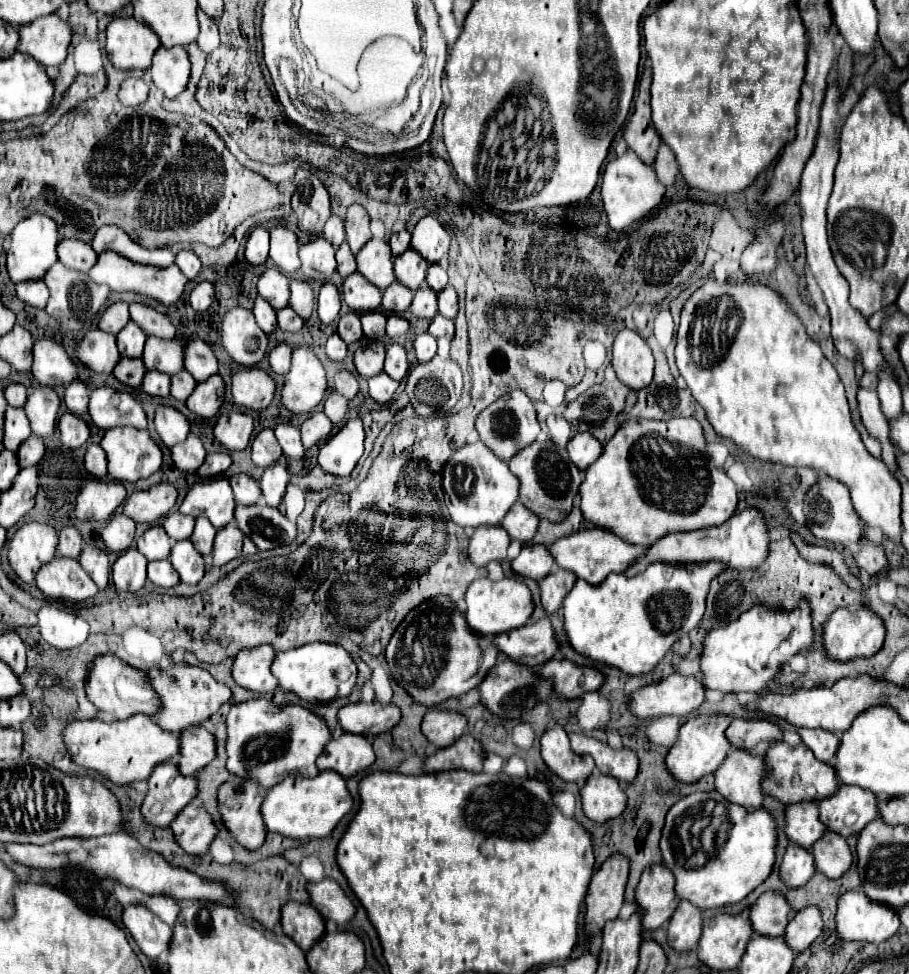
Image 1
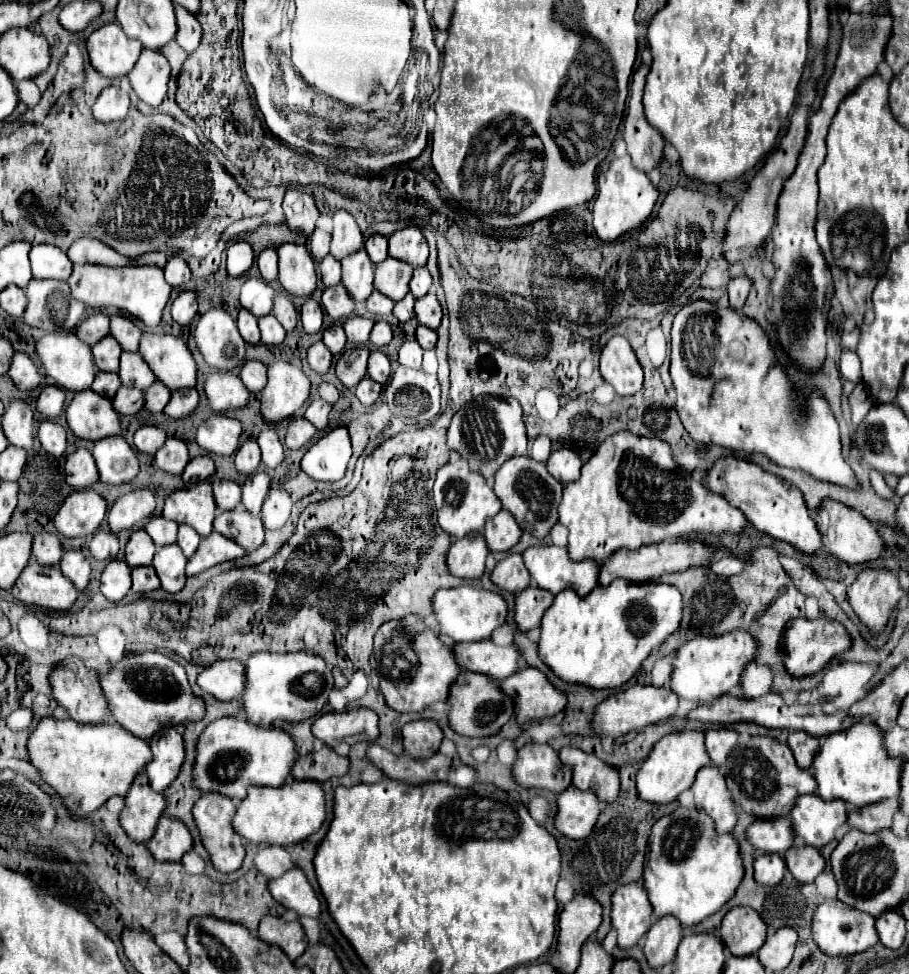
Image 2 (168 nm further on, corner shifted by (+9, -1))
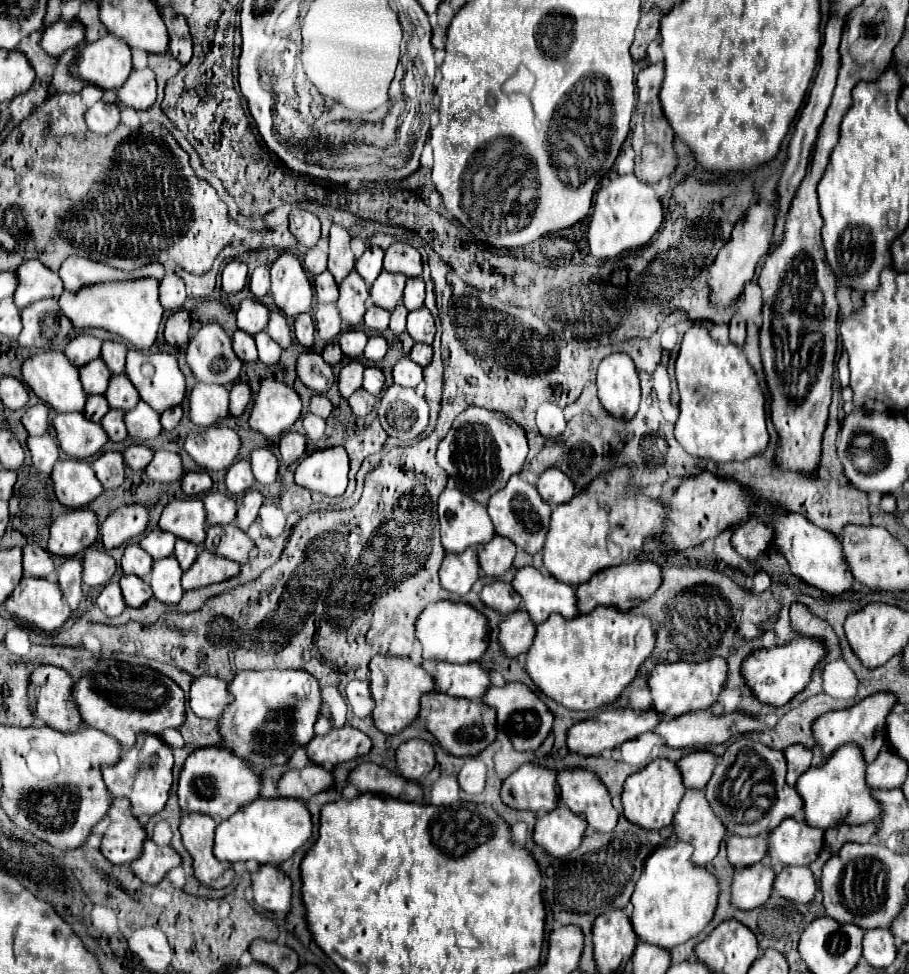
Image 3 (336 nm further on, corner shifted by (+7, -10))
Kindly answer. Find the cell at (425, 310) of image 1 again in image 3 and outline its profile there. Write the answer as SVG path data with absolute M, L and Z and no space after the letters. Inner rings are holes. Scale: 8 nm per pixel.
M399 303L399 305L395 307L395 311L391 313L389 329L391 329L395 335L399 335L399 333L405 331L405 319L407 319L407 313L409 313L409 311L403 307L403 303Z

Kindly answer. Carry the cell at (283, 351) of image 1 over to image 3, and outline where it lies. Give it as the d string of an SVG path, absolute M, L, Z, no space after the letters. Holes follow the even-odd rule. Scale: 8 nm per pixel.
M237 381L233 387L231 387L231 397L229 397L229 415L231 417L239 417L243 411L245 411L245 407L247 407L247 403L251 401L251 387L247 385L247 383L243 383L243 381Z

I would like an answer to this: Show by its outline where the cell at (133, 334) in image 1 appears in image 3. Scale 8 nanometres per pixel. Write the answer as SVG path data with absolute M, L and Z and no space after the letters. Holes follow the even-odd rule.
M95 359L87 363L87 367L79 369L79 379L87 395L103 395L103 391L107 389L109 377L111 373L107 371L107 367L103 367L101 359Z

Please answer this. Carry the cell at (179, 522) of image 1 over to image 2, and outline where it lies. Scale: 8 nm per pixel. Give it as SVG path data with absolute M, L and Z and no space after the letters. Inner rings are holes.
M155 516L145 524L145 532L153 538L157 546L167 546L177 540L177 522L163 516Z

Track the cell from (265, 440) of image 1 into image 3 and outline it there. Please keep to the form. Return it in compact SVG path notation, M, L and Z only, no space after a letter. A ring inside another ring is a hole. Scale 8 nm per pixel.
M247 459L237 461L227 469L225 487L227 487L227 493L231 493L231 495L241 495L241 493L249 491L253 481L255 479L251 475L251 463Z

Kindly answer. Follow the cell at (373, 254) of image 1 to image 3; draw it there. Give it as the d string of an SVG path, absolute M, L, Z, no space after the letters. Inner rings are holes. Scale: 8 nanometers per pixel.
M351 271L339 285L337 309L347 327L357 327L365 315L365 301L369 299L369 287L359 279L357 271Z

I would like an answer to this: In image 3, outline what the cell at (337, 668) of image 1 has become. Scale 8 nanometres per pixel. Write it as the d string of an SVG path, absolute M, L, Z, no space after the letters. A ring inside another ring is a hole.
M239 671L227 685L233 703L217 721L223 747L247 761L255 773L271 765L285 765L291 755L313 739L313 725L319 715L319 683L307 671Z

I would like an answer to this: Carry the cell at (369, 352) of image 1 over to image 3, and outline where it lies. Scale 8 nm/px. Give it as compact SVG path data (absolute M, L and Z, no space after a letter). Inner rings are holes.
M351 361L347 365L343 365L337 381L339 381L339 391L343 399L349 399L357 389L361 389L361 381L363 381L363 371L365 365L361 361Z

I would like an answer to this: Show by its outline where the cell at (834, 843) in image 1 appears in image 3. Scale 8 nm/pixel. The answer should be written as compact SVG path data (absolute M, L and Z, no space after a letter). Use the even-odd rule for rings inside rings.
M785 867L777 873L773 891L787 901L809 903L817 891L817 885L809 867Z

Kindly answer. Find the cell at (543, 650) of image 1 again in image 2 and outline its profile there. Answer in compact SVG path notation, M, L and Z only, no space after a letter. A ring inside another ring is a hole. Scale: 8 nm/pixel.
M491 640L459 644L455 646L455 654L463 670L489 674L491 678L497 680L505 680L507 676L515 674L519 670L519 658L521 658L521 652L515 644L497 646Z

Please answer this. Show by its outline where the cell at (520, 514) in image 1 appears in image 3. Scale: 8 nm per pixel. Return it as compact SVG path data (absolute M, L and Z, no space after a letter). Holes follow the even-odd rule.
M495 535L489 543L477 547L479 567L487 577L501 577L513 563L515 545L501 535Z

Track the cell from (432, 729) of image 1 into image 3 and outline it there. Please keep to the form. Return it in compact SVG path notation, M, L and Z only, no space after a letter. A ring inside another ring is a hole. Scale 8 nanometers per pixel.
M411 739L397 747L397 769L407 781L421 781L435 767L433 747L423 739Z

